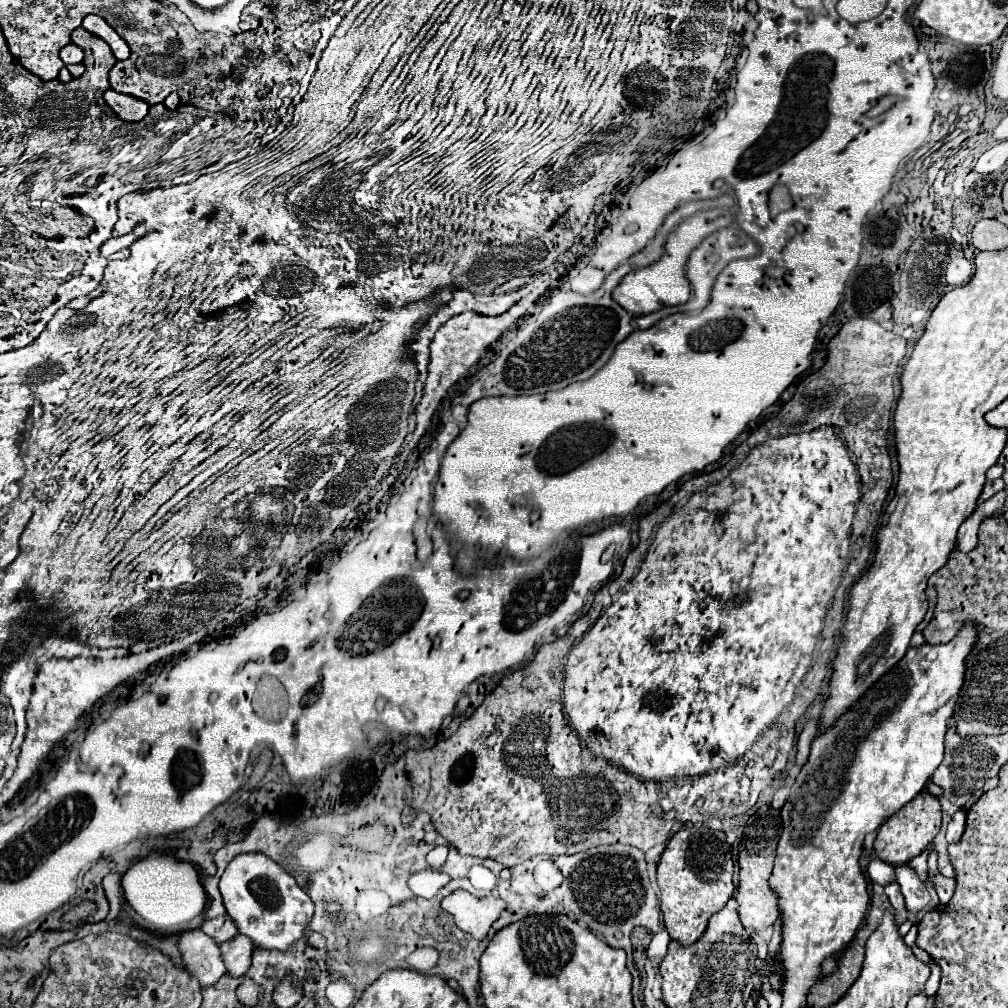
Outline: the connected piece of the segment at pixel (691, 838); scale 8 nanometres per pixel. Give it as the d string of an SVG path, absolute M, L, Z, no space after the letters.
M688 825L670 837L658 863L658 887L664 927L674 941L692 945L704 935L708 919L718 913L734 893L732 869L730 845L722 831Z

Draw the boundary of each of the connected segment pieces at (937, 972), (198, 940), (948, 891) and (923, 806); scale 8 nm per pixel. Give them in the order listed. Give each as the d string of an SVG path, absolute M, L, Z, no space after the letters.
M930 959L930 977L927 980L926 984L925 984L925 989L924 989L924 993L930 997L936 994L939 984L940 984L940 979L941 979L941 969L940 967L938 967L938 965L936 965L936 963L934 963L934 961L932 959Z
M202 929L184 931L180 935L178 949L182 953L184 965L190 969L190 975L198 977L202 987L214 985L226 973L218 943L212 937L204 935Z
M938 873L932 877L932 883L940 899L940 903L946 905L946 903L950 901L950 897L954 894L956 888L955 879L944 877L942 874Z
M928 791L918 793L900 811L890 815L878 829L878 835L874 839L876 857L890 865L902 865L902 863L910 861L912 857L920 855L934 841L936 833L940 831L940 819L942 819L942 811L940 811L938 799L934 795L930 795Z

